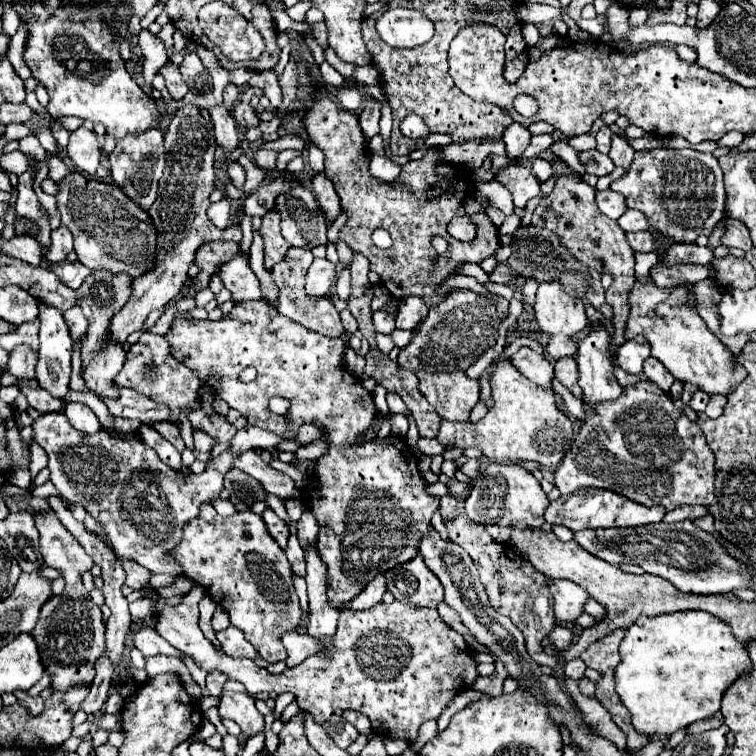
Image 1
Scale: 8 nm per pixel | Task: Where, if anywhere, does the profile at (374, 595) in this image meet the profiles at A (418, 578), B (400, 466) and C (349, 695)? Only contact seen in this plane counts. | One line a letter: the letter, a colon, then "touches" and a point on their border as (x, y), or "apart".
A: touches (386, 581)
B: touches (363, 588)
C: touches (362, 609)

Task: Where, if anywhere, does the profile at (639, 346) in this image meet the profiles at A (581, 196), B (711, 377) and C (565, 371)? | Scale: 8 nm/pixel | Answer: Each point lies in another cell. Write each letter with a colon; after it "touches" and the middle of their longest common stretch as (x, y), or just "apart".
A: touches (619, 347)
B: touches (645, 339)
C: apart

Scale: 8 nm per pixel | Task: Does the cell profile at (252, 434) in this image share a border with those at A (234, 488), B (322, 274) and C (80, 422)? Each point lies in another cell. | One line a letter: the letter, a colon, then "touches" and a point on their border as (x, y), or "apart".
A: touches (224, 476)
B: apart
C: touches (77, 428)

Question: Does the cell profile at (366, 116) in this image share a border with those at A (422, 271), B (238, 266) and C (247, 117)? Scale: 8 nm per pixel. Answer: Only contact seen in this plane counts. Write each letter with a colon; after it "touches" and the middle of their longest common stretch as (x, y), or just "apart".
A: touches (361, 127)
B: apart
C: apart

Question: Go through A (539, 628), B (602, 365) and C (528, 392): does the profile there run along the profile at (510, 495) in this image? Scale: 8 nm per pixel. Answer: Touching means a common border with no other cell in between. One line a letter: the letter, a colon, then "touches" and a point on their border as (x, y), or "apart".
A: touches (472, 520)
B: apart
C: touches (503, 462)

